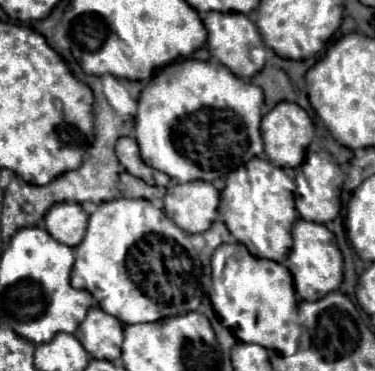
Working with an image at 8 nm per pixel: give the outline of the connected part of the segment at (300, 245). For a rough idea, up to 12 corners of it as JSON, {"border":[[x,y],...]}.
{"border":[[298,219],[288,255],[302,301],[342,283],[342,253],[326,225]]}

